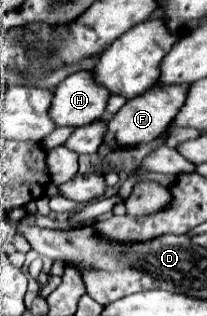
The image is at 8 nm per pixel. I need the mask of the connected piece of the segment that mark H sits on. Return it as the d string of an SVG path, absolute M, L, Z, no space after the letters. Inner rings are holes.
M74 72L52 92L50 118L62 126L88 126L104 116L108 90L92 80L90 72Z

